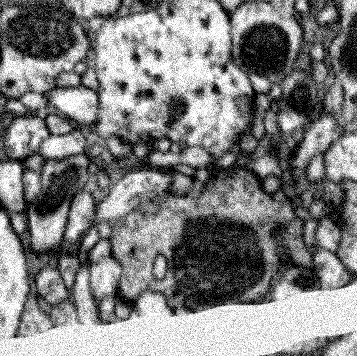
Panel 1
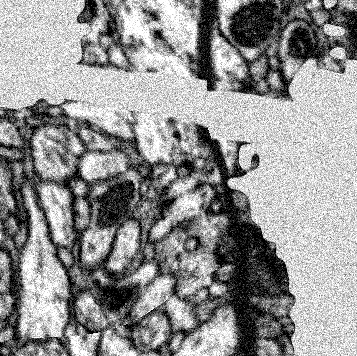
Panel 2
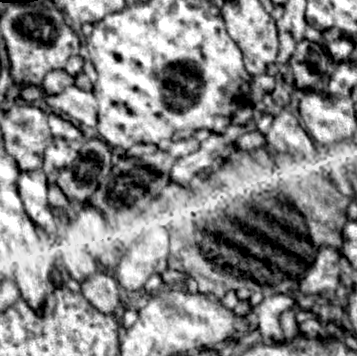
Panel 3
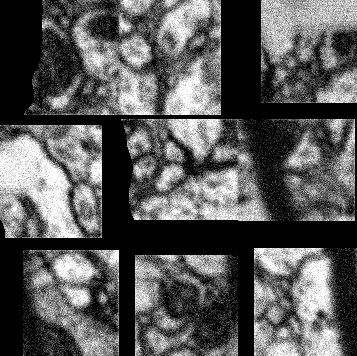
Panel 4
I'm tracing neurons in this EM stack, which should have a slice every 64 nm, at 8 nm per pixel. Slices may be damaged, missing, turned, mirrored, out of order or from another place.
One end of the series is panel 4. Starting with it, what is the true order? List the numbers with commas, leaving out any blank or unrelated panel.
4, 3, 2, 1

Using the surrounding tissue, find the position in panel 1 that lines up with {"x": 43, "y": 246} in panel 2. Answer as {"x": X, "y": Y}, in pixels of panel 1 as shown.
{"x": 0, "y": 213}

